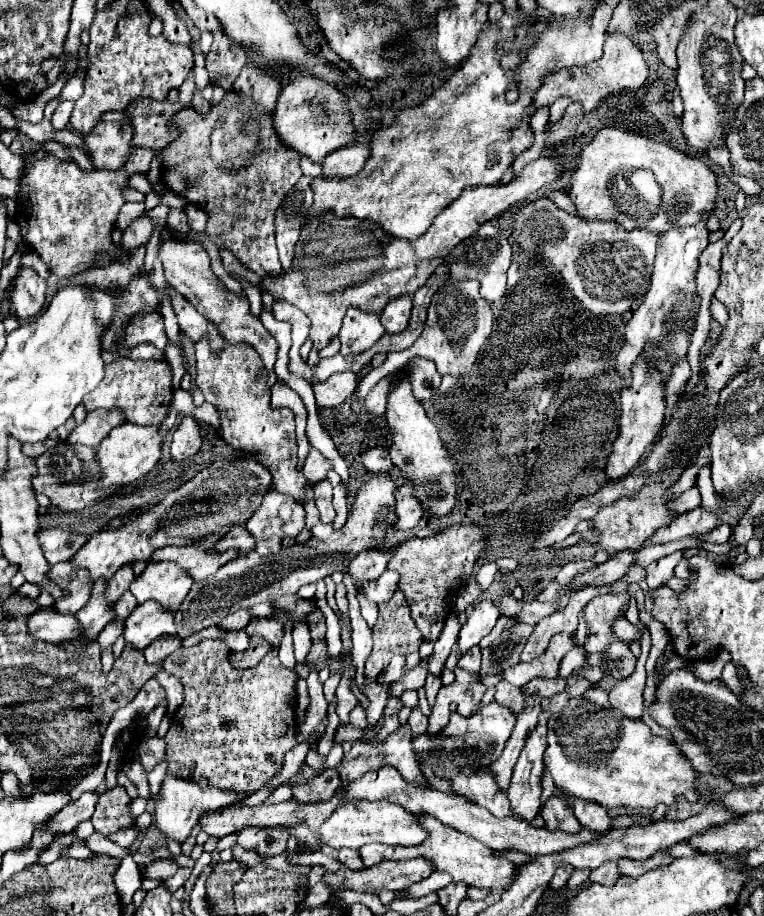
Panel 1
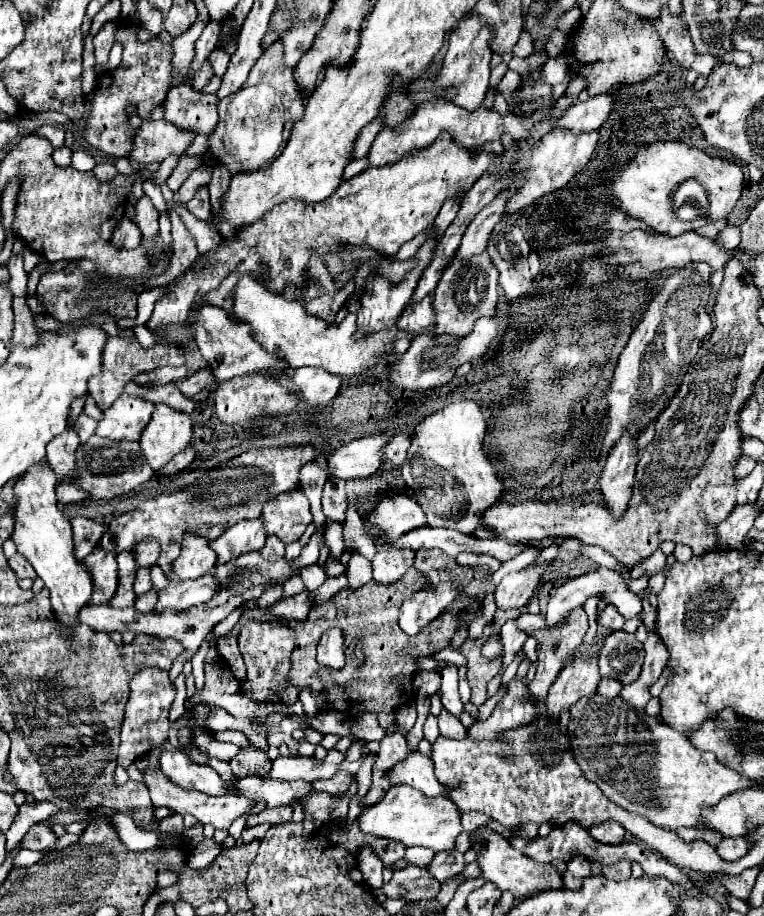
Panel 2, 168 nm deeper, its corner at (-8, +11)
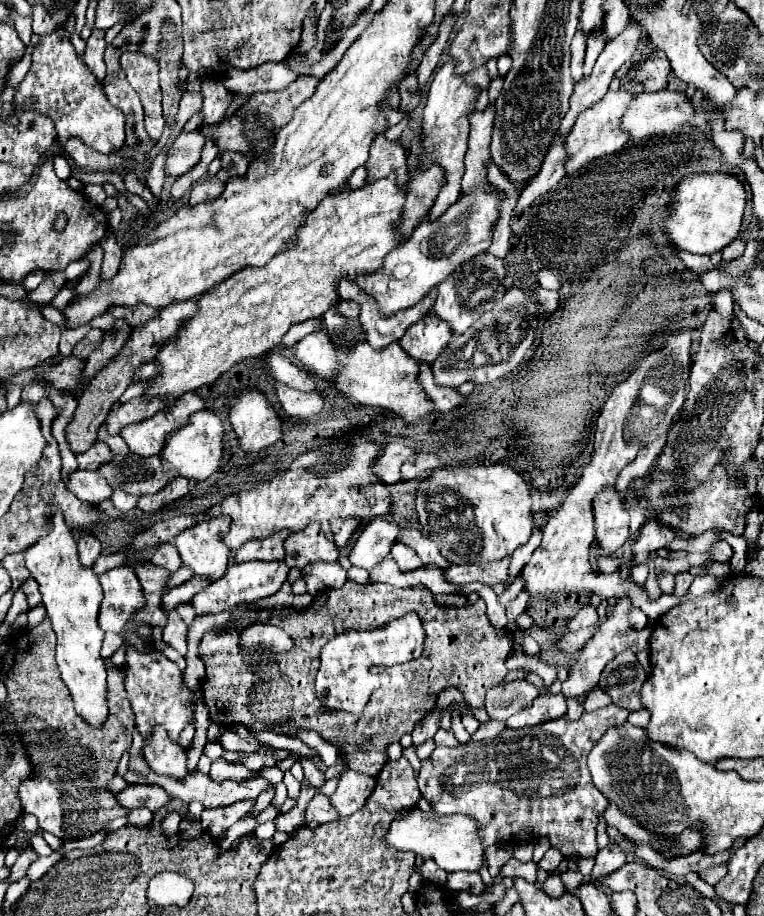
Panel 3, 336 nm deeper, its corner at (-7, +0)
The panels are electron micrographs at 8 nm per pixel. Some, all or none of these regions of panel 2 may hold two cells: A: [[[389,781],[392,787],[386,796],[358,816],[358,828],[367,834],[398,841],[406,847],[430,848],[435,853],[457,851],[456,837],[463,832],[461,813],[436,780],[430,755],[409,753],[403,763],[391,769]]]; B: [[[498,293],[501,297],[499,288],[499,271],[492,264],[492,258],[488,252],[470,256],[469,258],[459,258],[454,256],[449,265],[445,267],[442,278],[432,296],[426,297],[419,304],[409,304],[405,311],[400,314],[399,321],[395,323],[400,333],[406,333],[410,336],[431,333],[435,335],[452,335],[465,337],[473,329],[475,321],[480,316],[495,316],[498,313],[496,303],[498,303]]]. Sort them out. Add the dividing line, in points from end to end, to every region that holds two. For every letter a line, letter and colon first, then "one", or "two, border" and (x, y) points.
A: two, border (392, 786), (405, 783), (421, 790), (427, 795), (441, 794), (444, 796)
B: two, border (432, 296), (435, 314), (433, 333)

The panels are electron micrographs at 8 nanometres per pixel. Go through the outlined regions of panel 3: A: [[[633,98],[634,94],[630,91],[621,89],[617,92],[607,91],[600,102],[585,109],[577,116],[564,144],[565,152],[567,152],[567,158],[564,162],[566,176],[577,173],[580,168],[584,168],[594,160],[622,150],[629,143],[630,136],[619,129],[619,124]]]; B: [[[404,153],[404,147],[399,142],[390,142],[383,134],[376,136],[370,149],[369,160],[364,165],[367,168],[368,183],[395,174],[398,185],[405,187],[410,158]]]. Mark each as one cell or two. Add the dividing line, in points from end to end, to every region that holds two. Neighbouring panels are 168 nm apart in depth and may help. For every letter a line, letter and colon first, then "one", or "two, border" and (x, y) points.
A: one
B: one

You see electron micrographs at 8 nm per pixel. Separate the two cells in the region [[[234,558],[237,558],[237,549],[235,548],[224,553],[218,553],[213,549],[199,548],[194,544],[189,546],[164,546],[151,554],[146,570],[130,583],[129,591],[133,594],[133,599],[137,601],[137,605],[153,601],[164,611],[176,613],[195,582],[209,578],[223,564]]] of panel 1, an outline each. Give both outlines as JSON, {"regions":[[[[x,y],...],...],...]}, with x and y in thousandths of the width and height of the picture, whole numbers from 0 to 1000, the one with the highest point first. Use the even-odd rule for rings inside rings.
{"regions":[[[[249,594],[247,596],[215,596],[203,600],[195,615],[209,615],[220,612],[224,616],[232,616],[251,630],[254,635],[262,635],[285,623],[292,616],[310,609],[310,599],[285,604],[279,599],[260,598]]],[[[220,612],[194,615],[190,621],[169,640],[179,660],[200,656],[215,667],[230,669],[255,638],[251,630]]]]}

